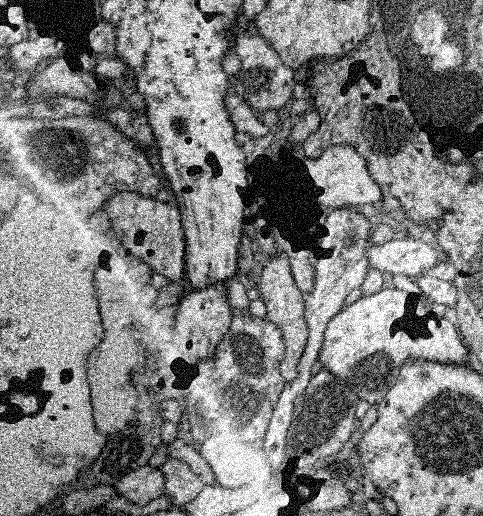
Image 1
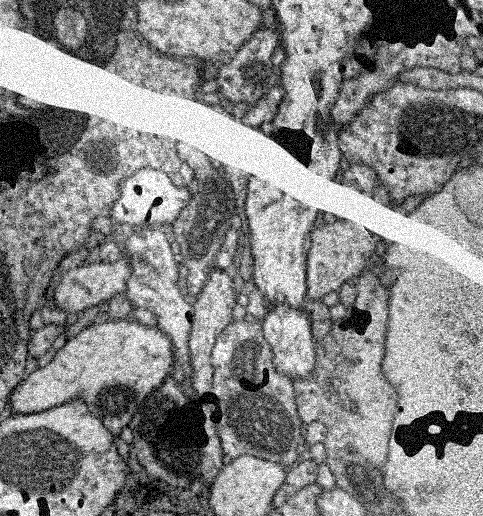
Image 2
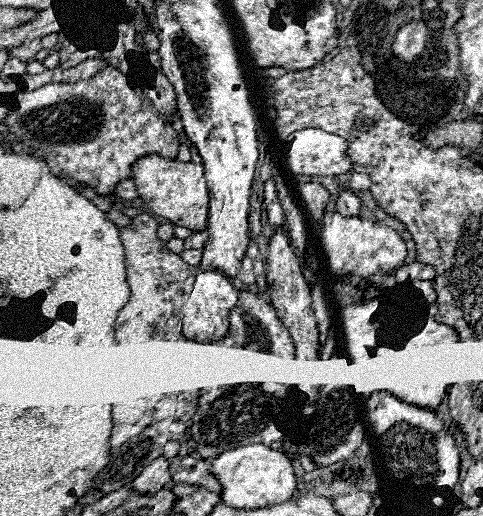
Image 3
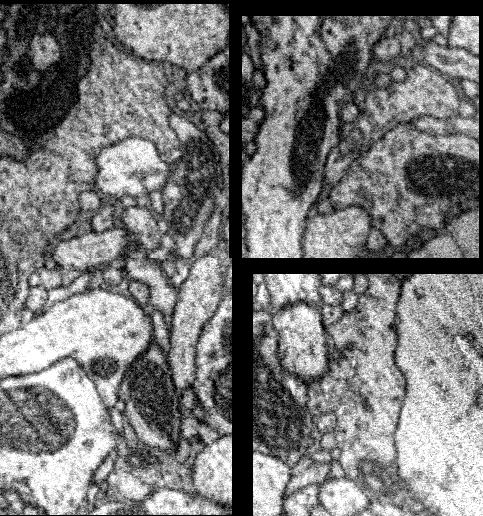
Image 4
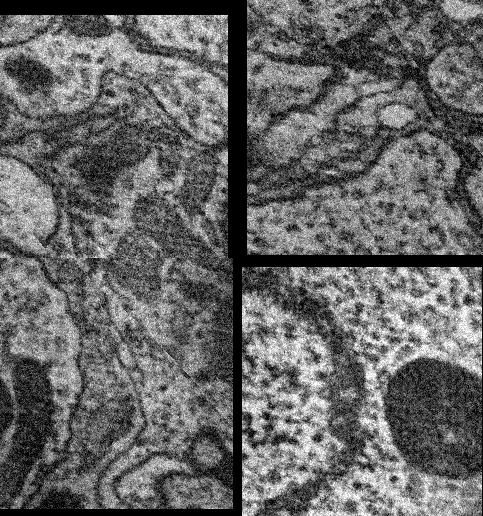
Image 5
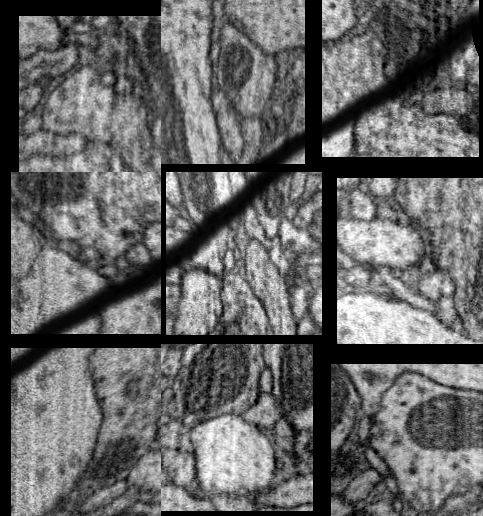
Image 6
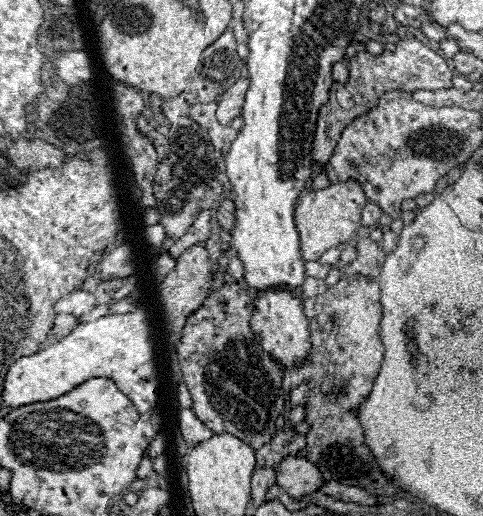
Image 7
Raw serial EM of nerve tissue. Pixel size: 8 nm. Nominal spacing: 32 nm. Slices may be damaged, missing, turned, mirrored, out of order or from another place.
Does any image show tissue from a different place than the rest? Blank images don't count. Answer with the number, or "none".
5

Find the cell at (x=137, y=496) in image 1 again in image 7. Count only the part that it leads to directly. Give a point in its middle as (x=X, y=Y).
(x=299, y=478)

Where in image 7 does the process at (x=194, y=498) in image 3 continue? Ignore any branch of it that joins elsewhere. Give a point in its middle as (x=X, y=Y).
(x=261, y=483)

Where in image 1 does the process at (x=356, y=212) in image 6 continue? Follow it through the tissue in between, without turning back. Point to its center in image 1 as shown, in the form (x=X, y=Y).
(x=382, y=233)

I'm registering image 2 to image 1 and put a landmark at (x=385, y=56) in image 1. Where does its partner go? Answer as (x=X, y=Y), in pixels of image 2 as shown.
(x=117, y=53)

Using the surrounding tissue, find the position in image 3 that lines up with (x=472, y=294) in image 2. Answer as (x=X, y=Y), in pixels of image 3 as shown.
(x=21, y=256)

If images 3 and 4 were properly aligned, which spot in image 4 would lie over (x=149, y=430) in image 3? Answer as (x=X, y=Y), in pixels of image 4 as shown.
(x=359, y=449)

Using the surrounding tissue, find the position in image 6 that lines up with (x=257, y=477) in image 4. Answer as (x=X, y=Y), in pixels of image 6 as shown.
(x=225, y=441)

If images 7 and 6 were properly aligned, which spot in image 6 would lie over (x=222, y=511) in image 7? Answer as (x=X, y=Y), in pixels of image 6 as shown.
(x=231, y=493)

